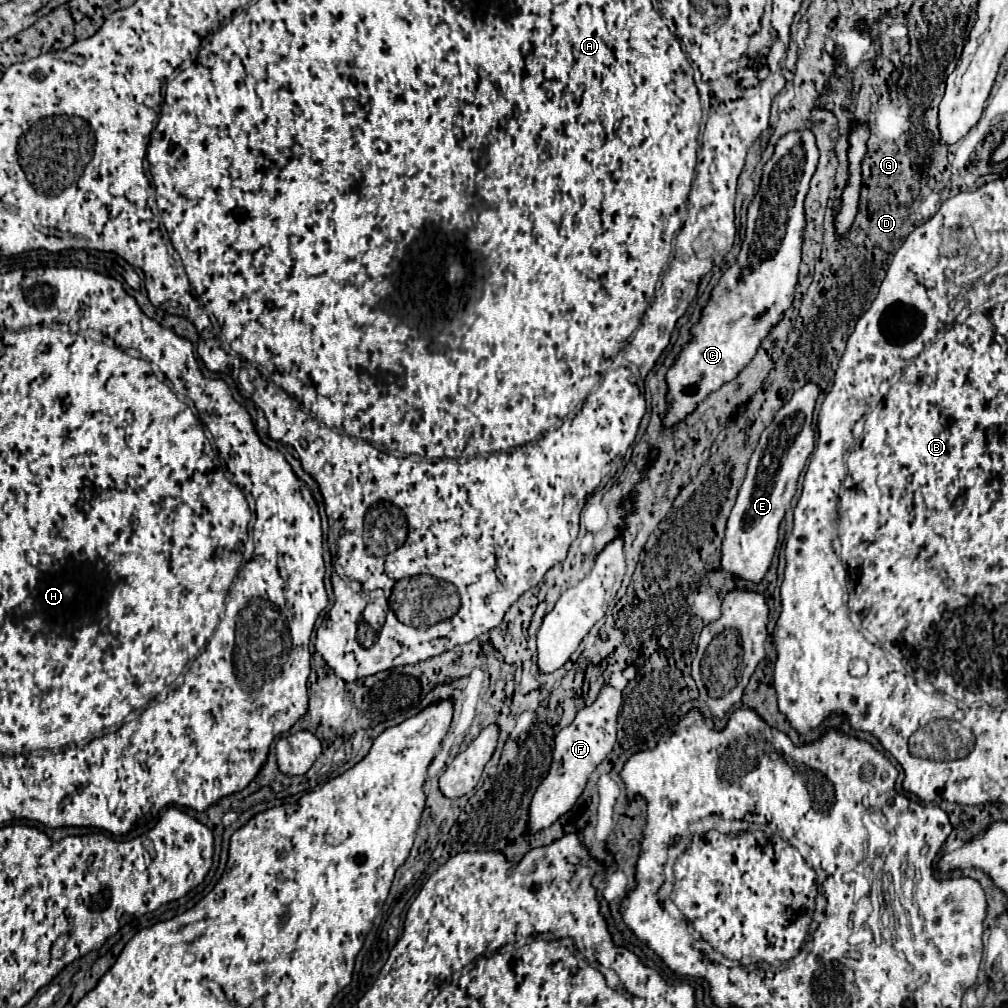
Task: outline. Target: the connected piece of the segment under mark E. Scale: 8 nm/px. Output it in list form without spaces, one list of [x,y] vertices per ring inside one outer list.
[[[806,383],[794,393],[794,397],[776,413],[772,425],[768,425],[748,461],[746,479],[738,491],[736,505],[728,517],[720,565],[736,579],[760,583],[770,569],[772,557],[778,545],[778,525],[796,493],[798,477],[814,449],[812,413],[818,397],[818,387]]]

